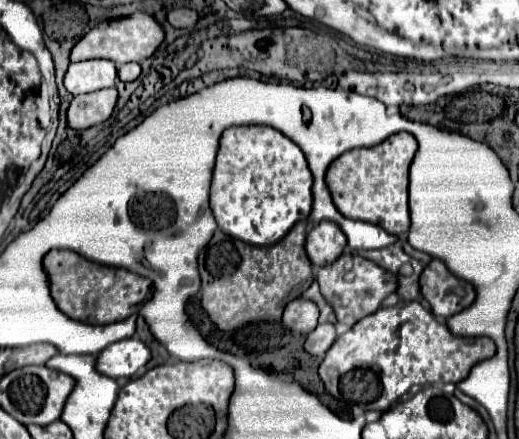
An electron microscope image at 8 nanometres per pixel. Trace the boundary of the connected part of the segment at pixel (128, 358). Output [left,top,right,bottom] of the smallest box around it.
[96,337,150,379]

